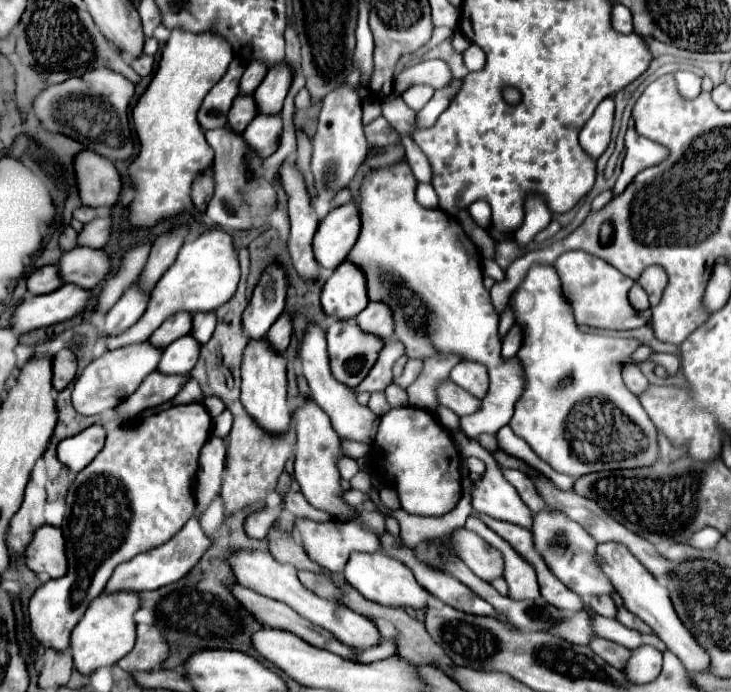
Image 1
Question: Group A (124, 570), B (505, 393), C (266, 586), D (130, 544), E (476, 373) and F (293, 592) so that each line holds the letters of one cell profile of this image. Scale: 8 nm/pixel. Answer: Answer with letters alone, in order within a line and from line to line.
A
B
C F
D
E

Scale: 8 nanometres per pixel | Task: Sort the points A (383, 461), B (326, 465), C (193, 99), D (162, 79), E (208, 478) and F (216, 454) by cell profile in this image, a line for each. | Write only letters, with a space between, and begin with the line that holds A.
A
B
C D
E F

